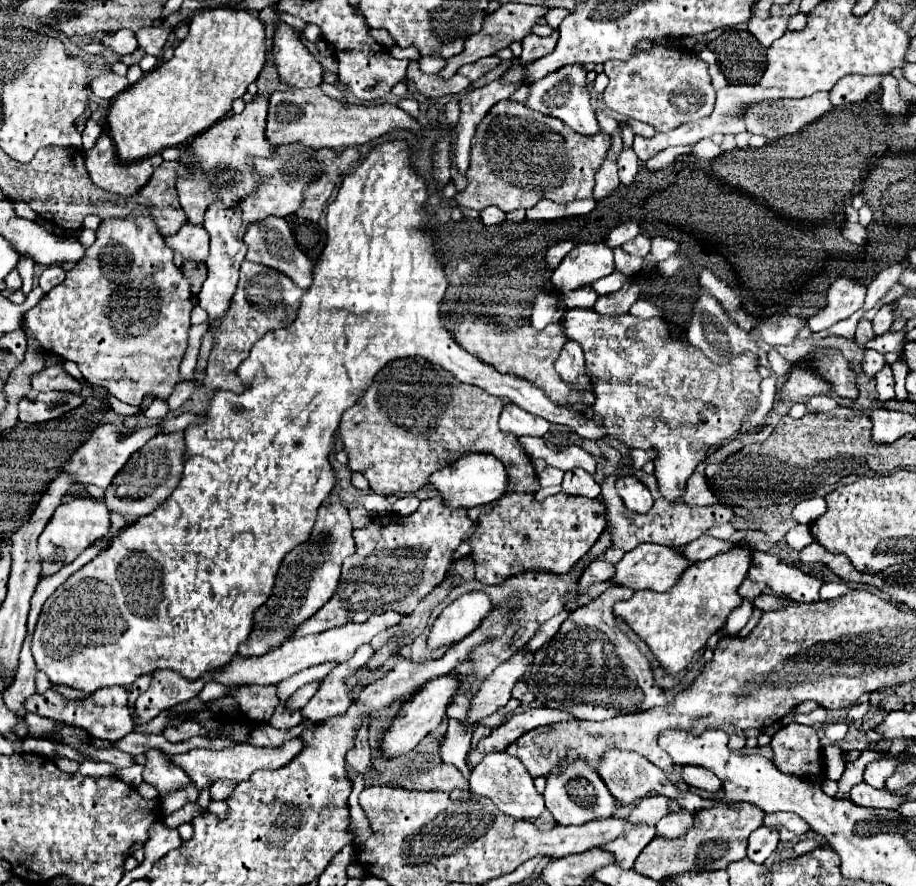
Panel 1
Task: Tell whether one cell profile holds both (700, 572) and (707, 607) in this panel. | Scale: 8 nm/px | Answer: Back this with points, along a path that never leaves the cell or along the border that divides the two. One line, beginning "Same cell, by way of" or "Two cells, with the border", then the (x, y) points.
Same cell, by way of (706, 607)

